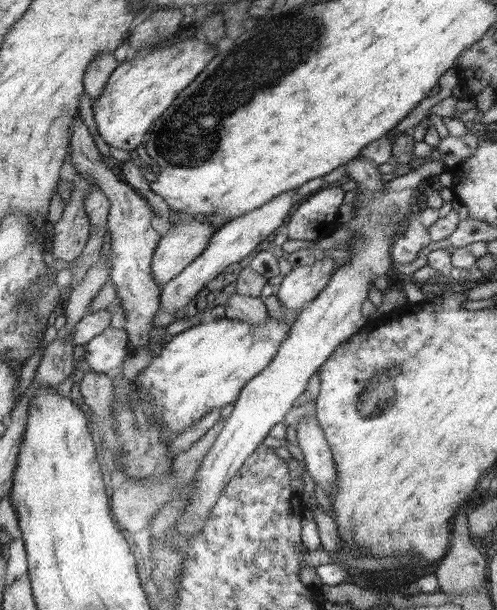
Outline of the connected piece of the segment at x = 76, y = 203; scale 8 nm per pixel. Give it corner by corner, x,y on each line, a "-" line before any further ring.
77,177
72,198
63,208
60,220
53,225
51,235
51,255
56,261
73,261
87,244
91,225
84,211
84,196
94,188
89,179

